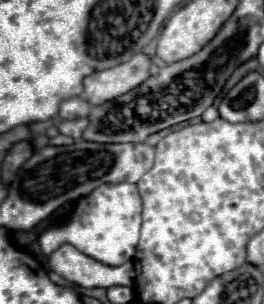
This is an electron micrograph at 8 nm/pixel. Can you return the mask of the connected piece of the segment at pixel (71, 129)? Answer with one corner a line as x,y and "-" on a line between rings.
89,118
61,122
61,124
59,124
59,132
61,132
61,134
65,134
65,136
71,136
71,138
75,138
75,140
79,140
79,138
81,138
81,134
83,134
83,130
87,128
87,124
89,124

